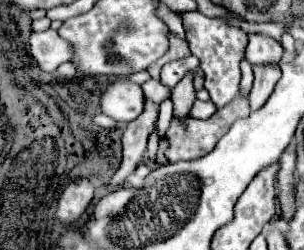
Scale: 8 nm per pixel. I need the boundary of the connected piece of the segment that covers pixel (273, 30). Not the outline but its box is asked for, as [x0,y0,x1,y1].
[230,21,286,39]

